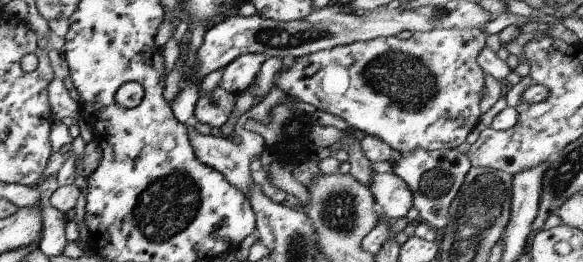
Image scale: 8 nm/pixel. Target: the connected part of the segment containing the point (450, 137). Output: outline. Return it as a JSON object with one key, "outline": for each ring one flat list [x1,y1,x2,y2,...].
{"outline":[[451,28,413,32,407,40,389,36,356,41,298,57,291,66,278,70,273,76,273,85,289,99,295,98,313,105,318,111,341,118,347,126,381,140,397,153,455,149,465,142,481,116,479,98,485,74,476,59,484,48,486,36,477,28]]}

